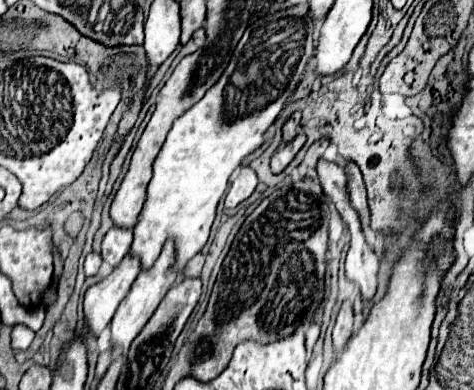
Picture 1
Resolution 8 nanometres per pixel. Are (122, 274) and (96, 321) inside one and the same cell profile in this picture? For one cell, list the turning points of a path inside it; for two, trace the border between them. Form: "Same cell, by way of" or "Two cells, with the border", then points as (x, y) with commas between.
Same cell, by way of (106, 298)

